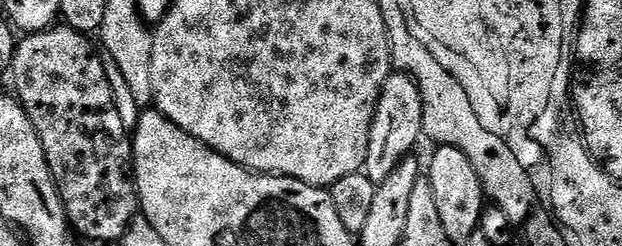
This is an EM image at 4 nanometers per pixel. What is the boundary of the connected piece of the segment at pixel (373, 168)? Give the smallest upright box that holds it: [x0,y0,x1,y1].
[363,73,423,185]

